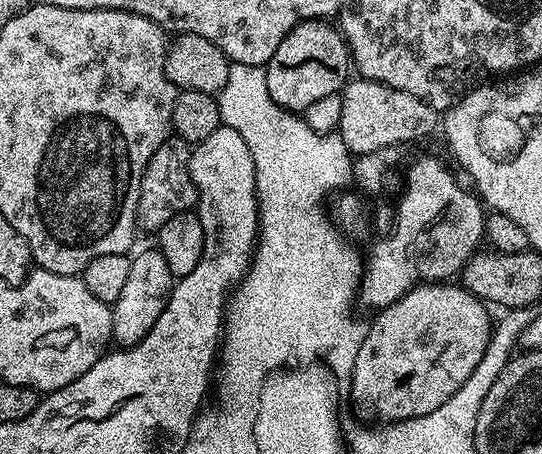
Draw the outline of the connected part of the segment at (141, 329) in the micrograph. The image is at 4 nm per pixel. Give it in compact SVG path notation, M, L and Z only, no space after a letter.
M152 246L145 252L137 251L131 257L130 274L122 294L112 303L112 340L120 346L131 346L142 342L150 330L154 330L154 322L162 318L162 310L166 310L168 299L172 297L174 277L170 266L166 266L166 258L160 253L159 247Z

